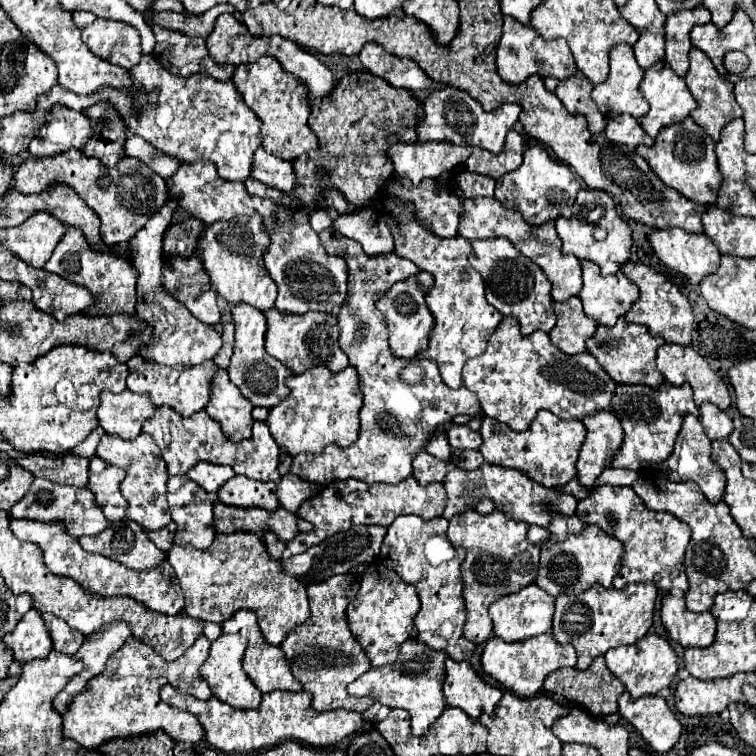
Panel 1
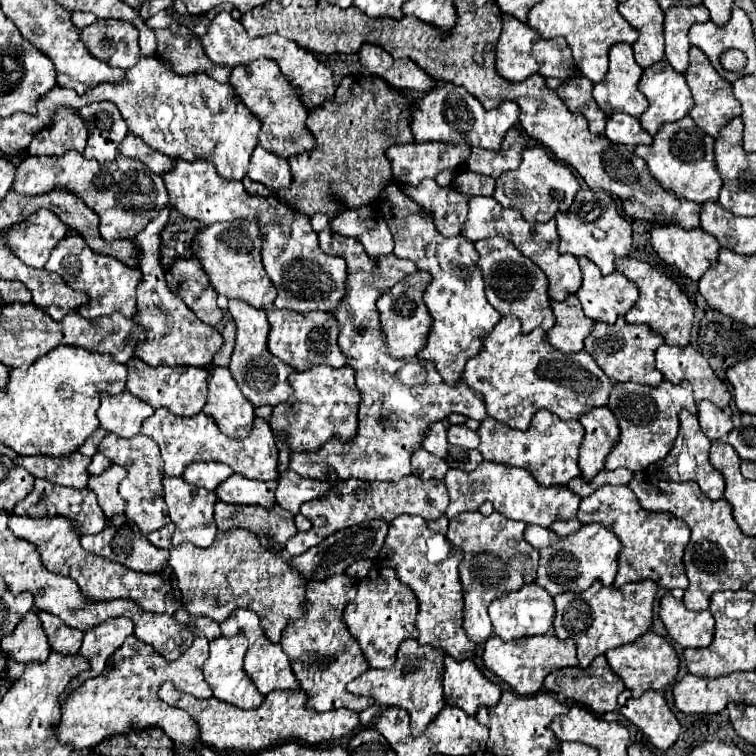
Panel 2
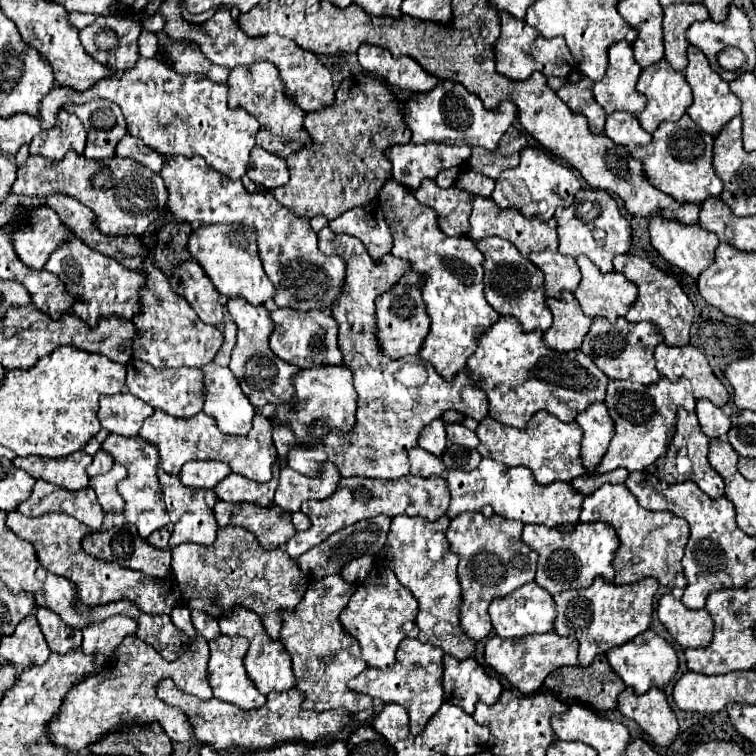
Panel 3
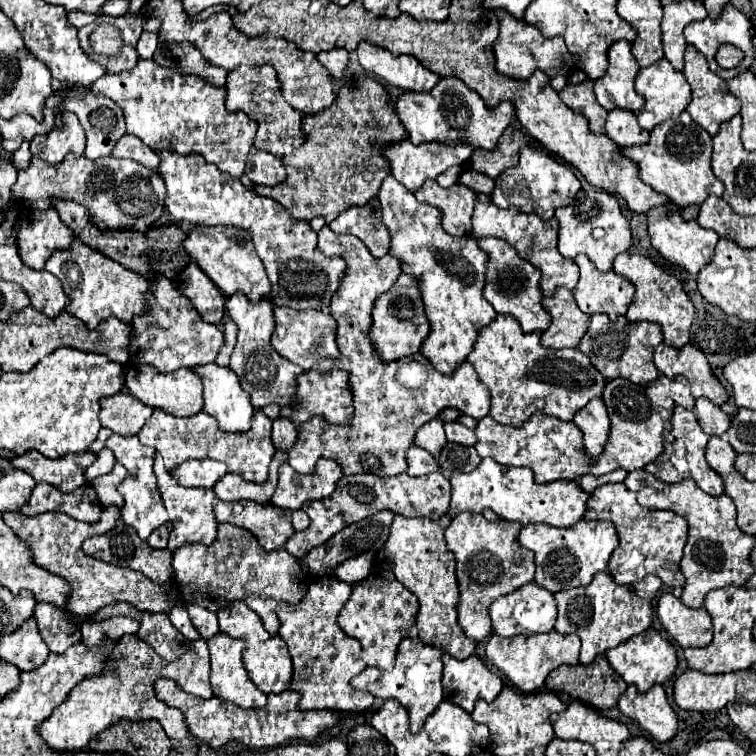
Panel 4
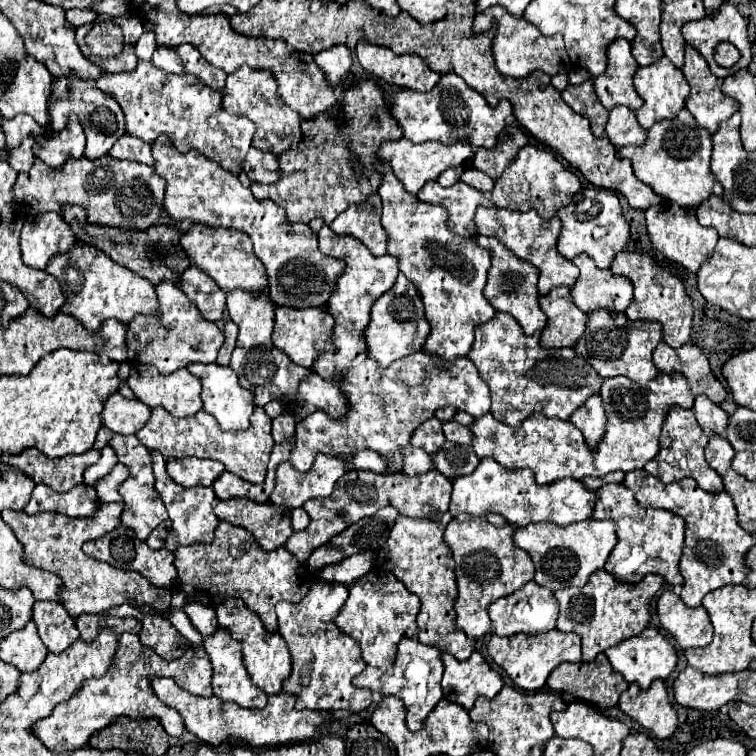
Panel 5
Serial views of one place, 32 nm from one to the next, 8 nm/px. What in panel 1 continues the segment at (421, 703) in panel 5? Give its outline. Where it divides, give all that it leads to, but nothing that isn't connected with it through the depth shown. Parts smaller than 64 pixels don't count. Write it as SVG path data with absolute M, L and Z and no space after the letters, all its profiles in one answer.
M406 640L394 664L368 670L364 676L348 684L348 692L352 696L368 696L388 708L404 708L412 718L412 734L424 736L448 706L442 692L446 656L448 654L442 650L432 650L416 640Z

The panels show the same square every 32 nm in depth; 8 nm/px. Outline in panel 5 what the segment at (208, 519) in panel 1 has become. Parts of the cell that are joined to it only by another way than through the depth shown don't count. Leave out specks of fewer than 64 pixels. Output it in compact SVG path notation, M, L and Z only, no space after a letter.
M160 452L152 454L152 462L154 462L154 476L156 476L156 490L158 490L160 498L164 500L164 506L166 506L166 510L170 514L170 522L172 522L172 532L168 534L166 550L174 552L180 546L214 540L214 530L218 526L218 520L214 514L214 500L216 500L214 490L212 488L184 488L180 484L176 484L166 474L164 458L160 456Z

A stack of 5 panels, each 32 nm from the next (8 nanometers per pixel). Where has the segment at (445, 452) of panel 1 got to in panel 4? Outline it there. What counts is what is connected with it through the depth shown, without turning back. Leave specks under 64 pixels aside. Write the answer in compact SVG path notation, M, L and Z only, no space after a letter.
M440 418L430 420L428 424L424 424L424 428L420 428L420 432L416 432L416 446L428 450L434 456L440 454L444 444L446 434L444 434L444 422Z

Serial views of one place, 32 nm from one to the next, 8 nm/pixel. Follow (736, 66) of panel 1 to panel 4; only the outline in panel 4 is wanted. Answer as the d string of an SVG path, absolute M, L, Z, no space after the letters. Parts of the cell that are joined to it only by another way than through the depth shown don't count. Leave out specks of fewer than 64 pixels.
M730 44L722 46L722 48L718 50L718 54L716 54L716 62L718 62L722 68L736 68L736 66L742 62L742 58L744 58L742 50L738 50L738 48L730 46Z

